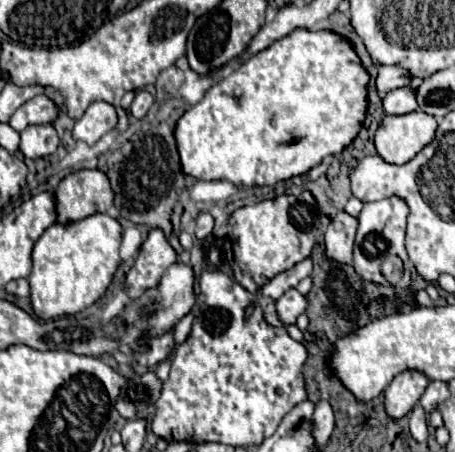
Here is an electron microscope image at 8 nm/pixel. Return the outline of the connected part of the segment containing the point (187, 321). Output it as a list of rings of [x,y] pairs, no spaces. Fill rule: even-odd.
[[[194,310],[184,316],[175,327],[175,348],[182,344],[189,336],[193,323]]]

